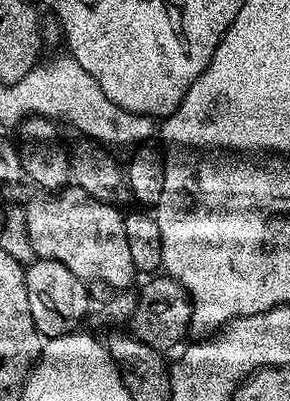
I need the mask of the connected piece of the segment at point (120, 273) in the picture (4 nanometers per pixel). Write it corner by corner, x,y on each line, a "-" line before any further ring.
65,187
36,195
26,205
26,231
30,247
37,258
45,257
63,263
86,283
101,281
109,290
127,289
138,277
134,262
130,260
130,247
126,243
124,213
117,206
107,205
86,191

